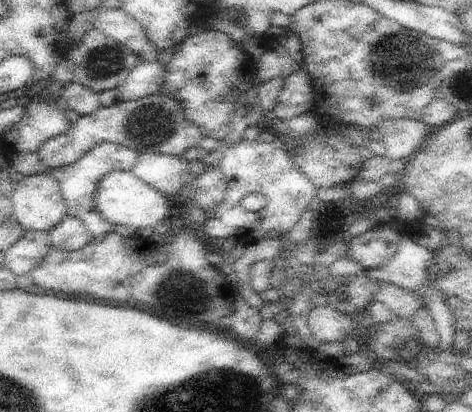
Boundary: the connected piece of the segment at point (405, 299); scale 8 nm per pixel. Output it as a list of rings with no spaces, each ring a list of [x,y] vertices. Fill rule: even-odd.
[[[377,281],[377,288],[372,301],[381,301],[383,304],[387,304],[396,319],[414,322],[413,316],[421,306],[421,298],[417,294],[411,294],[408,289],[398,288],[389,282]]]

